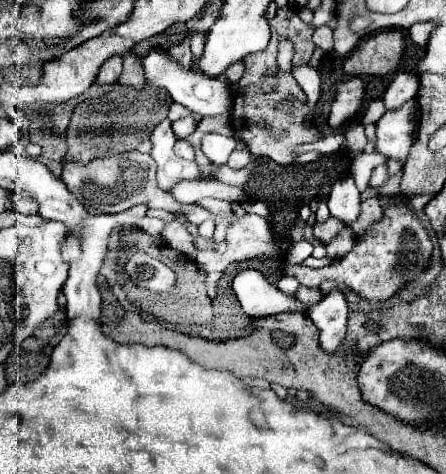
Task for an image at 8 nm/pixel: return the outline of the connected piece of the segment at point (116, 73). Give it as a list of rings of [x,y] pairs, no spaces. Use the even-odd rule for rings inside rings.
[[[119,55],[112,56],[100,67],[96,83],[98,85],[114,85],[122,73],[122,68],[123,58]]]

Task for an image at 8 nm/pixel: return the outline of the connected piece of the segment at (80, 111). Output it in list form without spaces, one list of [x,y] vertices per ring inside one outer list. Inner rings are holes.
[[[114,89],[98,99],[86,99],[82,101],[80,105],[74,107],[74,113],[72,113],[72,119],[70,119],[70,125],[68,125],[68,131],[66,131],[66,143],[68,143],[68,151],[64,155],[66,161],[78,161],[82,165],[90,163],[92,159],[96,157],[112,157],[116,153],[124,153],[124,151],[136,151],[136,147],[144,141],[144,139],[150,139],[152,135],[152,129],[166,117],[168,113],[168,105],[170,103],[160,103],[158,97],[152,93],[152,91],[136,91],[136,89]]]

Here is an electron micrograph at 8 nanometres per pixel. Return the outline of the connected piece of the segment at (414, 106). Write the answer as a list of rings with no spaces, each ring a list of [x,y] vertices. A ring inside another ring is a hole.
[[[410,99],[398,109],[390,109],[376,123],[376,151],[388,159],[406,161],[418,131],[418,101]]]

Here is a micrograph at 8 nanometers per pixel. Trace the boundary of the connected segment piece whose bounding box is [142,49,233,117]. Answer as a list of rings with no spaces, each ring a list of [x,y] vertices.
[[[152,49],[144,59],[144,73],[146,73],[146,81],[156,85],[156,87],[164,87],[168,91],[168,95],[172,99],[176,99],[176,103],[184,105],[190,111],[196,111],[198,115],[227,115],[231,116],[233,104],[232,95],[228,85],[222,79],[212,79],[206,77],[202,73],[194,73],[194,71],[184,71],[172,57],[168,51],[162,49]]]

